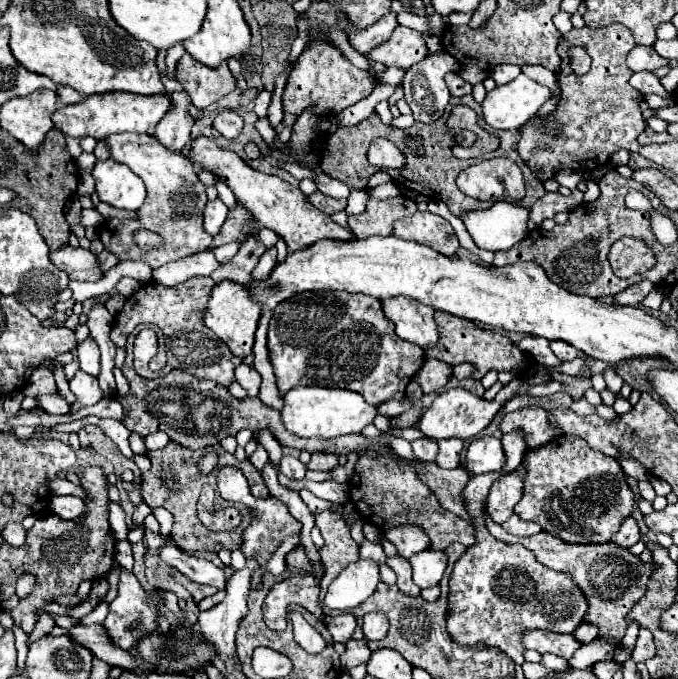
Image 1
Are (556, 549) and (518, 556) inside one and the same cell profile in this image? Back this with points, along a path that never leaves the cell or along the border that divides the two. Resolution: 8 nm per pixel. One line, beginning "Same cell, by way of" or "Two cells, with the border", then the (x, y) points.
Two cells, with the border (498, 538), (512, 545), (516, 545), (516, 543), (522, 544), (547, 568), (570, 574)

